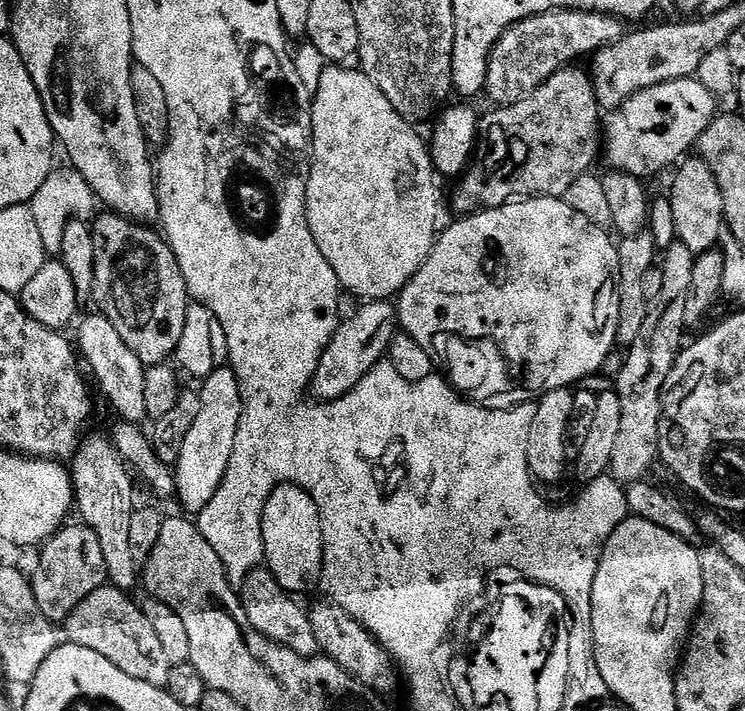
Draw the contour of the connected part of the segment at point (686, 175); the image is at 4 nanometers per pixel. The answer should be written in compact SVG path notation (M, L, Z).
M688 158L675 169L676 181L672 184L670 199L674 210L676 240L686 246L695 257L715 249L720 235L725 235L724 203L714 174L699 158Z

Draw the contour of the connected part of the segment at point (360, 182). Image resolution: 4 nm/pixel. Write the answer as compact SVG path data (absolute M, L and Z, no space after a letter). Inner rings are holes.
M325 67L322 78L318 82L318 90L310 100L312 106L312 163L307 165L306 218L310 222L310 234L314 234L314 242L318 242L318 250L322 250L322 258L326 258L326 262L330 262L330 270L334 270L341 289L351 292L353 296L364 302L388 300L403 292L417 270L426 263L432 249L436 247L438 235L436 219L440 216L440 196L436 193L438 173L432 167L432 153L425 137L423 140L416 133L419 131L407 120L402 119L398 110L394 110L394 106L386 98L386 94L382 94L382 90L378 90L376 83L363 70L350 67Z

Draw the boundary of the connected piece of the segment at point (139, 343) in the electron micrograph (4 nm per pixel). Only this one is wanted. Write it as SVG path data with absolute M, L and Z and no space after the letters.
M111 210L101 213L92 224L94 304L141 362L146 366L163 364L175 357L190 303L178 258L167 239L157 229L155 232L155 227L138 224Z

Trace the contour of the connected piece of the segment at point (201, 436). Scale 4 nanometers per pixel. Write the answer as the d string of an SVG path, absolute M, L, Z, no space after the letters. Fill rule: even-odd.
M217 366L211 374L204 377L198 391L201 398L198 418L191 426L182 445L181 456L174 465L175 499L180 500L185 513L192 512L188 514L199 514L206 510L210 498L218 494L218 486L222 486L222 478L226 478L226 470L230 466L230 454L234 454L234 438L238 438L244 405L240 383L230 366Z

